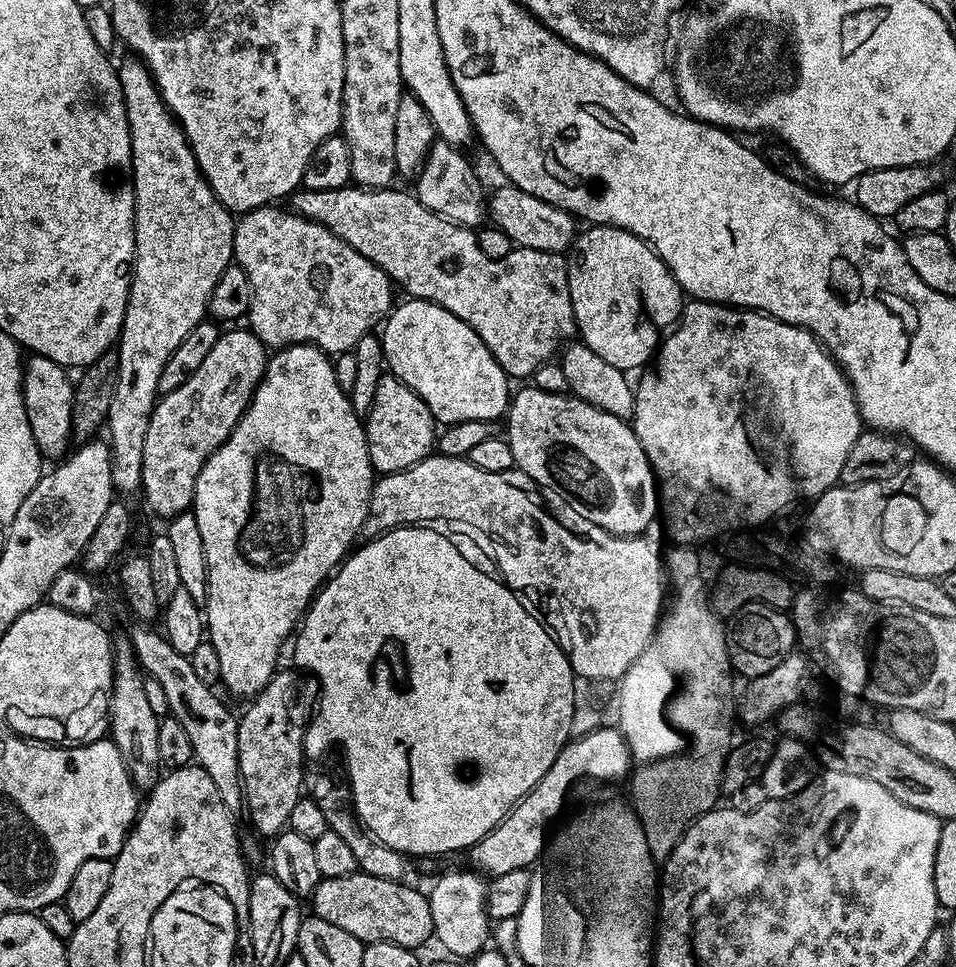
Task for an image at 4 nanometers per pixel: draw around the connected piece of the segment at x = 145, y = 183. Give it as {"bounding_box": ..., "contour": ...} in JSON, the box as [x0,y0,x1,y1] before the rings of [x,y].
{"bounding_box":[106,58,236,494],"contour":[[[139,58],[131,59],[119,65],[118,71],[130,126],[132,192],[136,195],[136,255],[132,261],[126,314],[118,337],[118,382],[106,425],[106,443],[112,453],[113,486],[120,494],[141,491],[142,446],[146,446],[146,429],[156,408],[158,378],[162,378],[162,370],[170,354],[182,346],[182,338],[186,338],[186,334],[190,334],[194,326],[205,319],[214,286],[222,270],[233,263],[232,243],[236,229],[233,213],[220,204],[208,180],[200,172],[195,154],[176,123],[176,117],[164,105],[148,65]]]}

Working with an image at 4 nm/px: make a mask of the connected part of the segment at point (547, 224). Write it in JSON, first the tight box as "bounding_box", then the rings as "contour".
{"bounding_box":[486,182,578,254],"contour":[[[504,182],[501,185],[493,196],[491,193],[487,197],[486,212],[491,223],[503,230],[512,239],[515,247],[561,254],[571,249],[572,241],[578,235],[577,217],[550,202],[542,202],[542,198],[534,198],[534,194],[526,194],[526,190],[516,188],[513,184]]]}

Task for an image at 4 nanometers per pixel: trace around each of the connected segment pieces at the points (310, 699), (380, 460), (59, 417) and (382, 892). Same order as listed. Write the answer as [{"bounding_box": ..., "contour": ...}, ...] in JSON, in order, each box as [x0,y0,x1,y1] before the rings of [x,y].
[{"bounding_box":[238,666,320,838],"contour":[[[289,666],[285,670],[277,670],[275,674],[270,678],[270,682],[265,688],[257,694],[257,696],[251,697],[248,709],[245,710],[244,716],[239,717],[238,720],[238,766],[240,767],[240,785],[244,791],[244,812],[248,820],[252,823],[252,828],[256,832],[261,832],[262,835],[268,836],[268,838],[275,838],[279,836],[286,828],[288,819],[290,818],[290,810],[294,810],[294,802],[298,802],[302,799],[302,789],[306,784],[306,772],[304,776],[304,763],[306,763],[306,757],[304,754],[304,735],[308,729],[308,722],[314,715],[314,709],[317,707],[320,698],[320,682],[315,676],[303,671],[297,670],[295,667]]]},{"bounding_box":[364,374,438,474],"contour":[[[386,374],[378,382],[378,390],[374,390],[374,402],[364,420],[364,433],[373,469],[380,474],[401,472],[414,466],[419,460],[425,460],[433,451],[438,440],[438,422],[430,414],[426,402],[422,402],[422,398],[418,398],[418,394],[410,390],[410,386],[403,384],[397,376]]]},{"bounding_box":[22,354,74,462],"contour":[[[35,354],[29,355],[23,361],[23,365],[22,398],[26,406],[30,434],[38,446],[41,457],[48,459],[49,456],[52,462],[59,461],[69,451],[68,444],[70,445],[72,440],[72,403],[74,402],[72,390],[74,384],[71,379],[68,381],[69,369],[50,358]]]},{"bounding_box":[310,870,433,950],"contour":[[[357,870],[354,874],[346,874],[342,878],[323,878],[313,890],[310,903],[311,915],[326,918],[333,926],[354,934],[354,938],[361,940],[365,946],[374,942],[390,942],[403,948],[420,950],[427,940],[433,939],[432,919],[430,918],[430,902],[427,895],[416,888],[411,888],[408,882],[374,878],[374,874],[366,874]]]}]

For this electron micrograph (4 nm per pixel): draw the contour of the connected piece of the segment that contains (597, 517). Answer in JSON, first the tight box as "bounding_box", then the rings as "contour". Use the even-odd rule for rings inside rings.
{"bounding_box":[506,386,658,536],"contour":[[[535,386],[527,387],[522,389],[517,396],[515,393],[511,397],[506,413],[506,421],[508,420],[506,439],[510,450],[514,450],[516,468],[525,472],[534,483],[547,490],[553,497],[565,500],[570,506],[574,506],[574,510],[578,510],[578,514],[582,514],[582,518],[590,518],[590,522],[594,522],[594,526],[602,526],[602,530],[606,530],[610,534],[638,536],[647,533],[646,530],[651,526],[652,519],[657,519],[658,516],[658,485],[656,475],[652,473],[652,467],[646,458],[646,450],[642,450],[642,442],[638,442],[636,431],[633,430],[631,423],[625,417],[606,414],[606,410],[598,410],[598,406],[590,406],[590,402],[580,400],[571,394],[547,392],[546,390],[538,390]]]}

